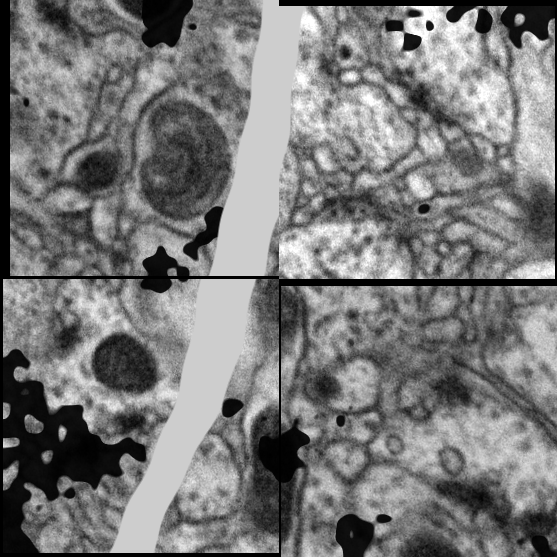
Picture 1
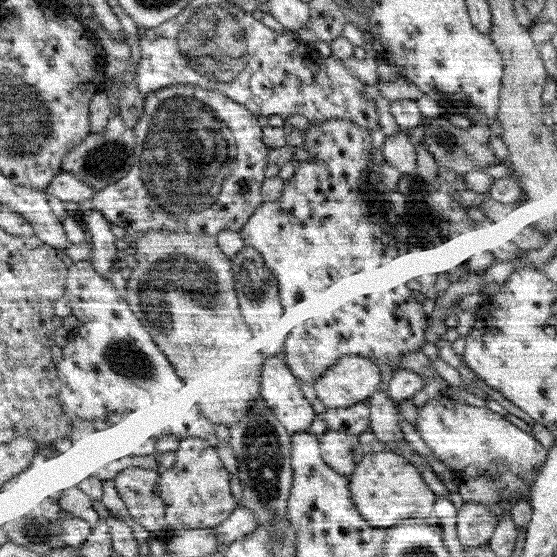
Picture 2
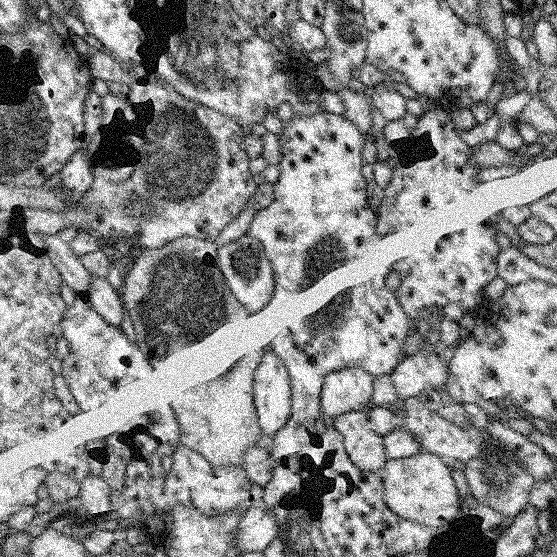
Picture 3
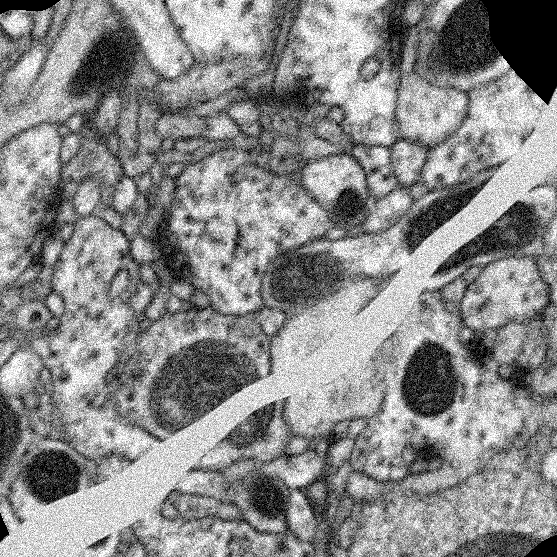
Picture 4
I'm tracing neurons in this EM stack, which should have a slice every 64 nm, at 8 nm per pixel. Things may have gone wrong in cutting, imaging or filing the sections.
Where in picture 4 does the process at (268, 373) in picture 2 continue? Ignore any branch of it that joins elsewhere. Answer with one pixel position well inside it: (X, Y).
(390, 208)

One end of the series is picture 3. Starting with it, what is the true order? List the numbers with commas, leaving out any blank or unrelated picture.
3, 2, 1, 4

